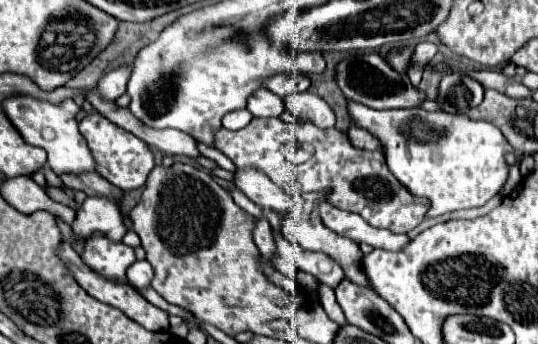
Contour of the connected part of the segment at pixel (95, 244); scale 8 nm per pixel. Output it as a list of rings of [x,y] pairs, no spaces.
[[[96,237],[86,241],[82,259],[108,279],[126,281],[126,269],[136,261],[134,249],[124,243],[112,243],[106,237]]]

